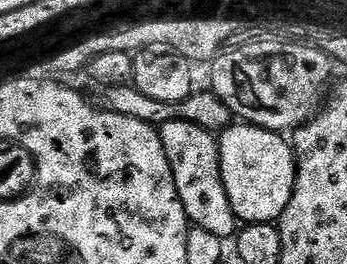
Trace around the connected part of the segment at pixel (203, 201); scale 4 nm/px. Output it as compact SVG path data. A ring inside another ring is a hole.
M170 121L161 125L158 130L189 224L206 229L206 233L214 233L214 237L219 239L231 240L238 230L238 220L230 205L230 197L226 197L226 185L222 183L217 136L186 121Z

